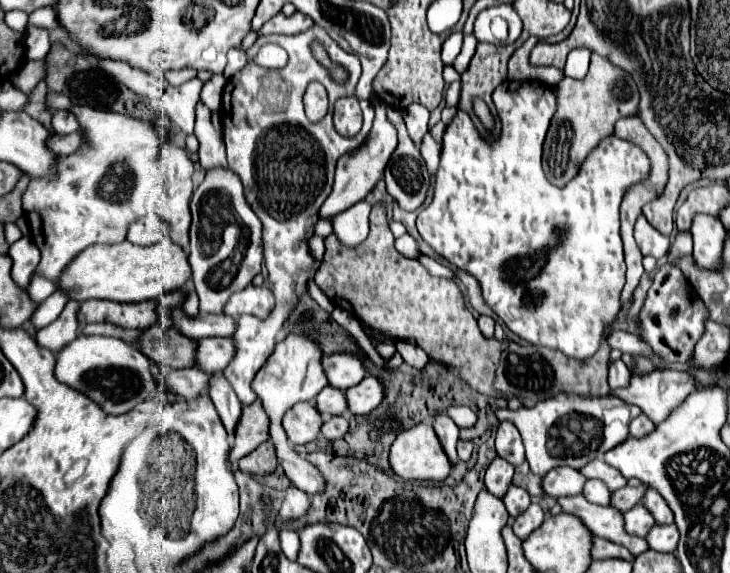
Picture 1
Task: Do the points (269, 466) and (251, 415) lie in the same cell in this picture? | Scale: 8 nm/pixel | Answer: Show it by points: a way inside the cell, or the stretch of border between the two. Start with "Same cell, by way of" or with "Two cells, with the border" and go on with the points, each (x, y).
Two cells, with the border (237, 466), (244, 456), (256, 450), (260, 444), (267, 442), (269, 439)

